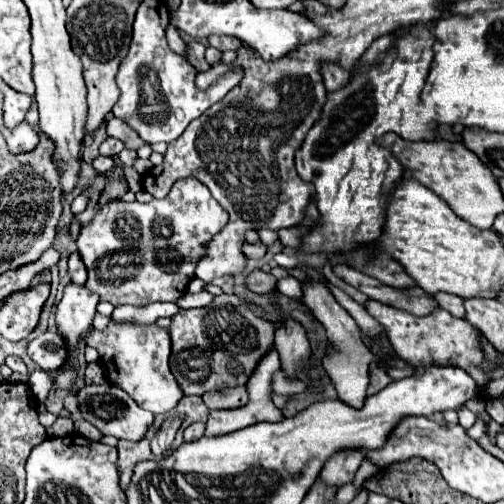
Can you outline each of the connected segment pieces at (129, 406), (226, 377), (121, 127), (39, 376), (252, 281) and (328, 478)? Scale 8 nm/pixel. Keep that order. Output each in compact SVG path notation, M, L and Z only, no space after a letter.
M108 381L100 385L84 385L78 389L76 395L82 417L88 423L92 423L102 435L114 435L116 439L126 439L126 441L140 441L154 421L154 415L150 411L138 407L138 403L130 395L126 395L120 387Z
M222 293L214 297L212 305L202 307L202 309L180 309L172 317L170 325L170 337L172 337L172 355L170 355L170 369L172 375L176 377L180 389L184 395L204 395L206 391L218 391L224 387L238 387L246 385L254 369L258 367L260 359L272 349L274 345L274 323L268 323L260 317L256 317L242 299L236 295Z
M112 117L112 119L106 123L106 131L108 131L108 135L110 135L110 137L120 139L128 149L134 149L134 151L136 151L138 147L142 147L142 145L144 145L144 141L138 137L138 133L136 133L130 125L122 123L122 119Z
M36 370L30 374L29 387L34 392L34 397L39 403L44 403L49 390L51 389L52 382L46 372L43 370Z
M260 269L252 271L252 273L246 277L244 283L246 283L246 287L248 287L252 293L260 293L260 295L276 289L276 279L274 279L274 275L264 273L264 271L260 271Z
M344 449L340 453L334 453L322 467L320 479L328 485L342 487L344 483L350 483L354 479L354 473L358 471L362 459L364 453L360 449Z

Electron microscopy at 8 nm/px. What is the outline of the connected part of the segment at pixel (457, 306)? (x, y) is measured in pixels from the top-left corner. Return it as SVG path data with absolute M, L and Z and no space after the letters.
M438 293L434 297L440 303L440 307L446 309L446 311L450 311L454 317L464 317L466 315L466 311L464 311L464 299L462 297L456 297L456 295L450 295L450 293Z

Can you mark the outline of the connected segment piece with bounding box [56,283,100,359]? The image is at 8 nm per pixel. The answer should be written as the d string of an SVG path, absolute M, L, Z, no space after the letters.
M68 283L64 287L64 297L56 307L56 325L68 343L70 359L76 355L74 347L80 339L80 333L92 329L92 317L98 301L98 295L94 295L94 291L86 291L84 285Z

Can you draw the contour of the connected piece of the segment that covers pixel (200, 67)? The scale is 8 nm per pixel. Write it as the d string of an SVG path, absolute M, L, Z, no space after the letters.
M198 41L186 43L186 59L196 67L196 71L206 71L208 69L208 63L204 61L204 49L206 47Z

